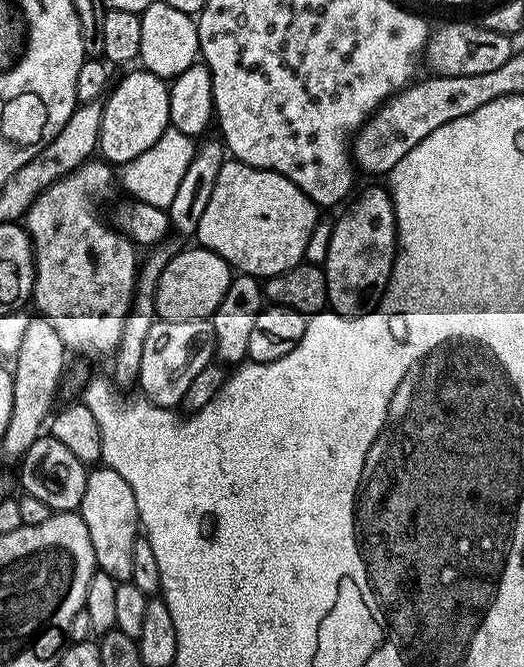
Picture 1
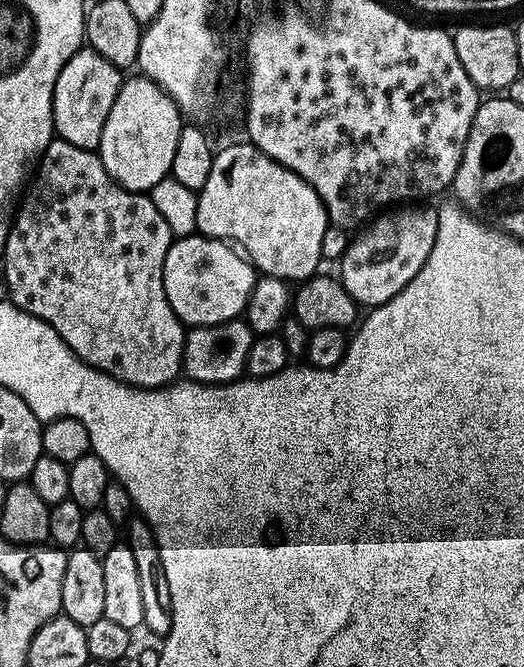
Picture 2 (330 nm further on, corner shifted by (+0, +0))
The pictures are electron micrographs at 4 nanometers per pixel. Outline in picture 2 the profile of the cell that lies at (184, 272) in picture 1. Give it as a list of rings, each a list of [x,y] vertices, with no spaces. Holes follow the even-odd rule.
[[[199,234],[182,236],[173,239],[166,254],[166,298],[185,325],[224,324],[243,313],[257,275],[257,269],[231,243]]]

